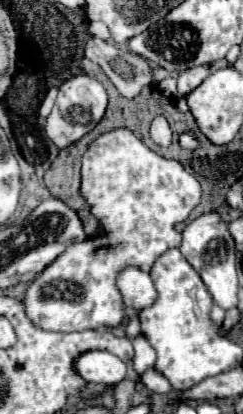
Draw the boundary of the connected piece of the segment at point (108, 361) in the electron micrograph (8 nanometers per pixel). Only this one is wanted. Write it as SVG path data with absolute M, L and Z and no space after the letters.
M105 351L83 353L75 361L75 369L83 379L99 385L117 385L125 379L127 373L125 363L119 357Z

